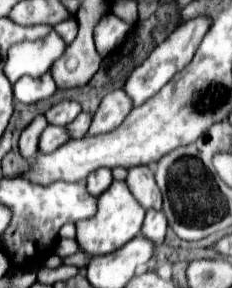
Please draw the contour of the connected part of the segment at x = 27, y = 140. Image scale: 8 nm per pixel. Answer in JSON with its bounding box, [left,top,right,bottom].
[20,115,48,161]

